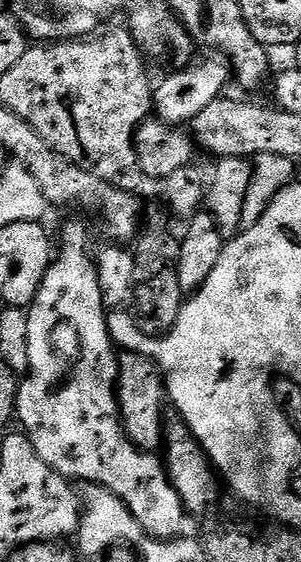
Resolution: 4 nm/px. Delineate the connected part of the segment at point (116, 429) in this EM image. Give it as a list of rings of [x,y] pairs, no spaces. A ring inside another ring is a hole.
[[[70,221],[62,229],[62,245],[57,250],[56,256],[51,264],[48,275],[44,275],[44,283],[40,283],[40,291],[36,295],[36,299],[28,310],[30,318],[28,319],[28,357],[30,359],[30,372],[21,378],[18,395],[16,398],[16,421],[19,421],[21,428],[24,430],[26,437],[32,443],[32,447],[36,447],[36,455],[40,455],[40,459],[44,459],[44,463],[48,463],[48,467],[52,467],[52,471],[56,471],[69,479],[71,482],[89,483],[91,485],[99,485],[108,491],[112,491],[112,495],[116,495],[129,507],[132,515],[136,519],[136,523],[140,527],[144,527],[144,531],[148,531],[148,535],[158,537],[162,541],[170,541],[173,537],[183,536],[188,520],[186,507],[183,505],[180,495],[176,491],[176,487],[170,484],[170,476],[166,474],[166,466],[155,454],[143,453],[130,442],[126,437],[126,427],[122,419],[121,412],[118,408],[118,394],[116,386],[118,384],[118,366],[120,364],[119,354],[116,352],[116,346],[110,332],[108,331],[108,323],[106,318],[108,310],[102,304],[102,292],[100,291],[100,283],[98,282],[98,266],[92,253],[86,250],[86,229],[78,221]]]

